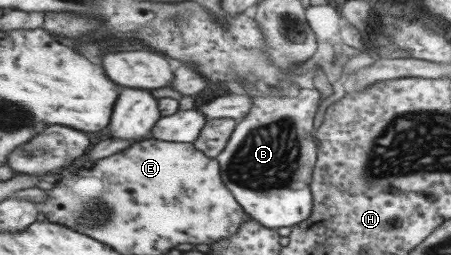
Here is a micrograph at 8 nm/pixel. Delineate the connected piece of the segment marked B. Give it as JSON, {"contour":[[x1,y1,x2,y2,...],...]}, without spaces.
{"contour":[[298,89,291,97,273,97,264,93,254,94,251,98,250,114,240,121,232,134,224,152,217,156,221,163,222,179,230,186,232,194,249,214,248,218,269,229,293,227,298,222,305,221,312,212,313,198,310,198,308,182,314,162,317,162,317,152,312,142,312,118,318,106,316,89]]}

